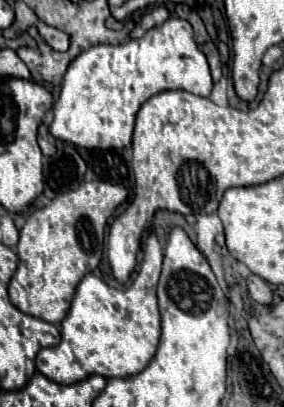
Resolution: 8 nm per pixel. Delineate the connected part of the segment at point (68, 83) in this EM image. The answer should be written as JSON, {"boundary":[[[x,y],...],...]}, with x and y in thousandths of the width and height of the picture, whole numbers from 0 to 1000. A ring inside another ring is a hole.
{"boundary":[[[630,42],[525,71],[504,91],[426,111],[327,111],[285,125],[222,184],[215,233],[187,258],[180,332],[299,366],[461,361],[461,327],[489,258],[574,219],[658,219],[736,238],[743,174],[680,96],[680,66]]]}

